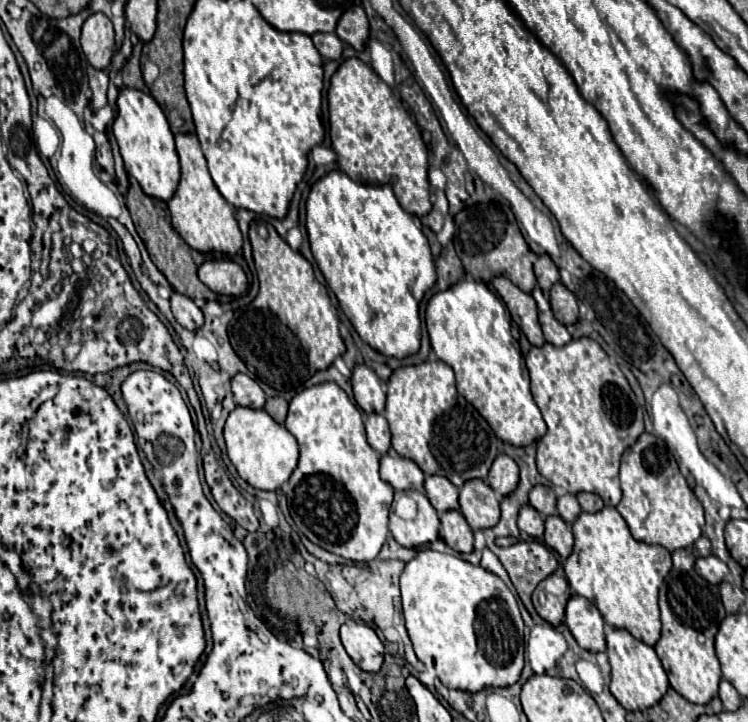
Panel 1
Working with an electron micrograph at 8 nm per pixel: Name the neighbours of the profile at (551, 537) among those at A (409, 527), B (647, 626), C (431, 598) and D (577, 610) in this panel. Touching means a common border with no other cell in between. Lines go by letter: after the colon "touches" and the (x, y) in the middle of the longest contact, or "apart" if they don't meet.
A: apart
B: touches (573, 542)
C: apart
D: apart

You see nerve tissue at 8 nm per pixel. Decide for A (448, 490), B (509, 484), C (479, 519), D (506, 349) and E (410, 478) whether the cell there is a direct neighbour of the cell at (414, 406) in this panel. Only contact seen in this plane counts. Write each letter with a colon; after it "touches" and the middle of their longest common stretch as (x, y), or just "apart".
A: touches (443, 476)
B: touches (492, 463)
C: touches (472, 478)
D: touches (468, 400)
E: touches (410, 460)

